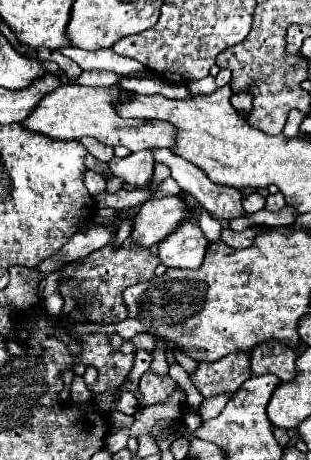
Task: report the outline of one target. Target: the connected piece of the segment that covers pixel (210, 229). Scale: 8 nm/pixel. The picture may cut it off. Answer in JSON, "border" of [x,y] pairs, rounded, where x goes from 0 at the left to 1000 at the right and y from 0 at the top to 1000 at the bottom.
{"border":[[[650,459],[643,472],[637,472],[637,489],[643,489],[650,507],[662,511],[662,520],[669,520],[675,528],[688,528],[688,524],[701,520],[714,489],[707,489],[707,480],[695,480],[675,463],[656,463],[656,459]]]}

